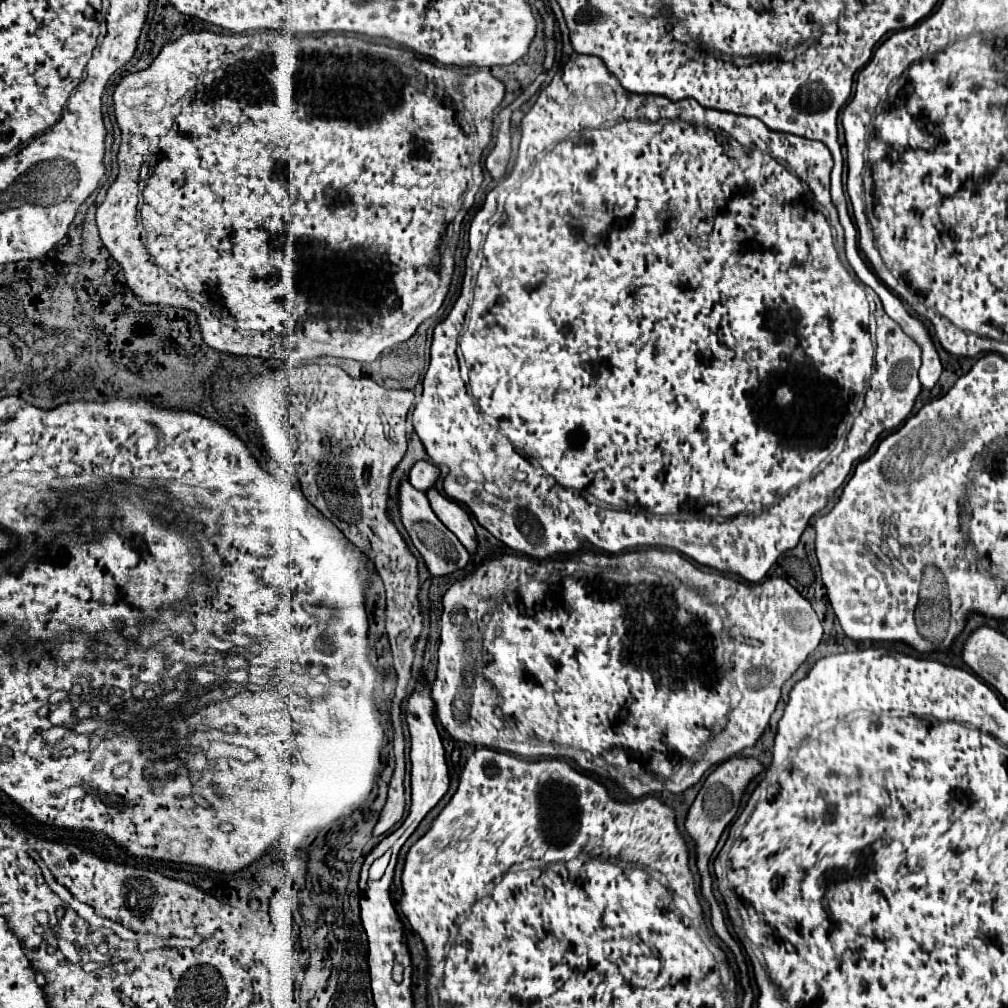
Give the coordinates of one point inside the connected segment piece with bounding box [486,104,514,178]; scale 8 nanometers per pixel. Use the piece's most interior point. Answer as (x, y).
(496, 162)

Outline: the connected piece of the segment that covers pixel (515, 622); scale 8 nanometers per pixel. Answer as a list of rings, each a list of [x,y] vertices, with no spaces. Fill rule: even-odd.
[[[590,548],[584,554],[574,556],[574,560],[572,558],[556,560],[552,564],[578,566],[578,568],[538,570],[538,564],[532,564],[532,560],[526,556],[502,554],[492,560],[482,562],[478,568],[474,568],[464,578],[456,580],[446,590],[442,598],[444,612],[442,612],[442,638],[440,638],[440,650],[438,650],[438,672],[436,672],[436,680],[432,682],[432,698],[436,702],[436,716],[454,740],[460,740],[466,744],[484,744],[486,748],[504,750],[504,752],[524,756],[524,758],[568,758],[576,762],[582,770],[590,774],[598,774],[606,780],[612,780],[622,792],[634,798],[642,798],[646,794],[660,792],[660,790],[682,794],[684,790],[698,783],[708,768],[730,760],[732,756],[740,754],[746,748],[752,748],[758,742],[764,728],[768,726],[772,712],[776,710],[782,684],[818,648],[824,636],[822,624],[816,612],[812,610],[810,602],[802,594],[798,594],[798,590],[790,586],[784,578],[746,582],[746,580],[730,578],[718,572],[706,572],[706,567],[678,554],[677,551],[660,548],[624,551],[613,556],[604,552],[596,553]],[[624,770],[636,776],[646,772],[640,776],[640,782],[644,786],[640,784],[640,788],[636,788],[638,784],[634,776],[626,774]]]

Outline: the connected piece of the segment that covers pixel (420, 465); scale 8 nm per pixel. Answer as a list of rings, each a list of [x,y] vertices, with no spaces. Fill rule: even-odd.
[[[426,460],[416,462],[416,464],[410,468],[410,474],[408,474],[410,484],[412,484],[414,488],[418,488],[418,490],[424,490],[424,492],[426,492],[426,488],[430,488],[430,486],[436,482],[438,476],[440,476],[440,470],[438,470],[434,464],[426,462]]]

